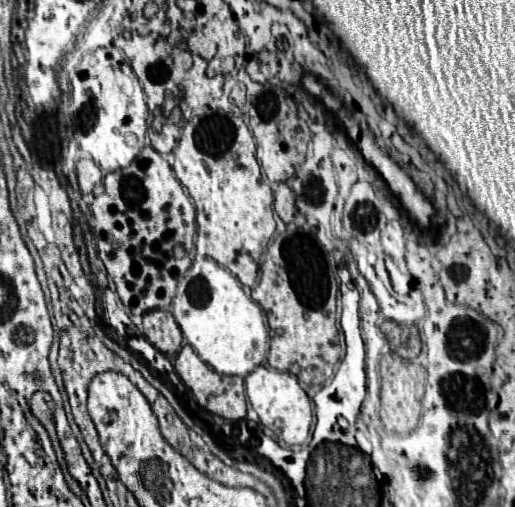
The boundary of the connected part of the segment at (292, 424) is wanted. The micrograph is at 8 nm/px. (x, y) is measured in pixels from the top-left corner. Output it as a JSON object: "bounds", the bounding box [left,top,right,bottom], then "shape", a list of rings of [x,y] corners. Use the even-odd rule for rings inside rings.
{"bounds":[244,366,312,446],"shape":[[[258,366],[244,378],[244,382],[246,382],[246,394],[252,408],[272,408],[272,410],[264,410],[264,412],[274,412],[274,414],[264,414],[266,418],[262,418],[262,424],[270,428],[278,440],[282,440],[288,446],[300,446],[308,440],[310,426],[312,426],[312,400],[302,390],[294,374],[280,372],[268,366]]]}

